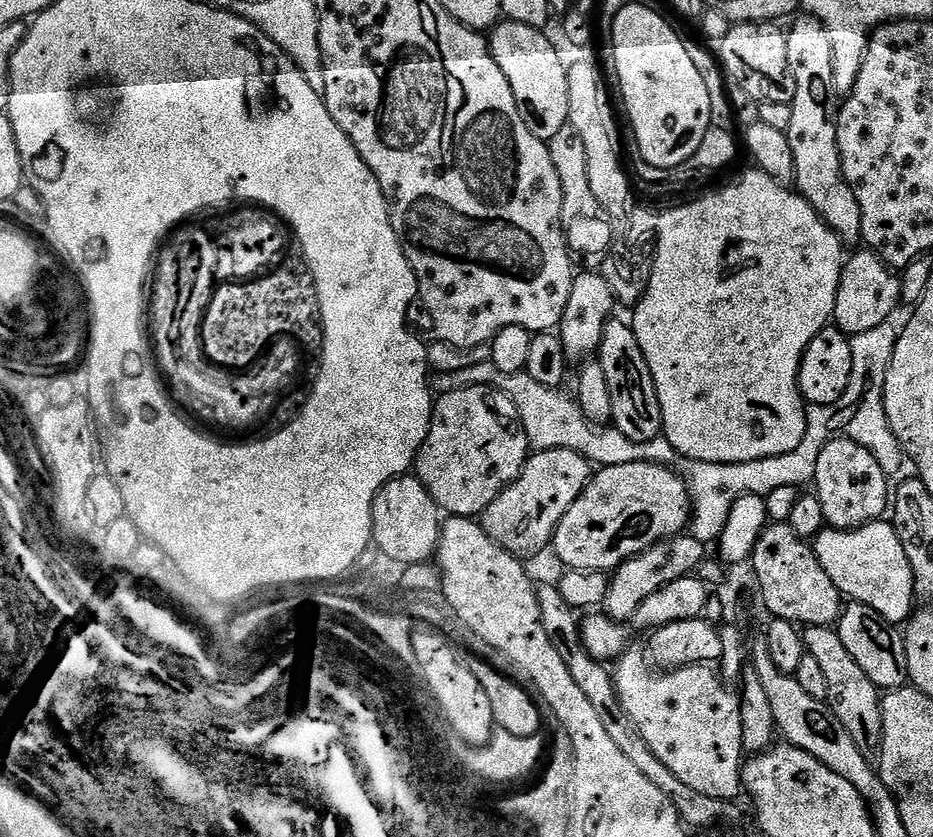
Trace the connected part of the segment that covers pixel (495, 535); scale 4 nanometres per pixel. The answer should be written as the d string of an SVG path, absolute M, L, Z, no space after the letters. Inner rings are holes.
M555 448L532 452L520 471L520 477L504 487L482 514L486 534L514 557L538 555L543 548L551 545L558 522L566 510L574 506L593 475L594 468L590 461L574 450Z

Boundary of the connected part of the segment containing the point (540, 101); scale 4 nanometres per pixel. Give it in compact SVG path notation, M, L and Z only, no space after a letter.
M513 20L497 24L490 32L492 57L494 62L498 62L502 74L506 74L510 90L514 90L518 114L522 114L522 122L526 122L526 130L530 130L530 134L558 134L558 130L570 122L570 86L566 60L556 53L555 46L544 35L541 29L522 26Z

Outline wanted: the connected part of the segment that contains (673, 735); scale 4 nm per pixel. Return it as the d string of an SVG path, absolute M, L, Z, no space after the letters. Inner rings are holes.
M625 647L615 661L612 680L626 714L642 738L646 738L646 746L690 790L735 801L735 796L742 792L742 765L746 760L739 695L708 669L711 667L690 664L686 668L657 670L641 649L640 653L632 647Z

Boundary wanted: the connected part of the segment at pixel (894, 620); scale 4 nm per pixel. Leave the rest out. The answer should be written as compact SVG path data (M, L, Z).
M878 519L860 528L828 526L814 538L814 547L822 570L838 586L841 596L878 610L882 618L897 626L913 615L916 579L910 570L910 558L902 550L902 538L898 538L891 523Z

